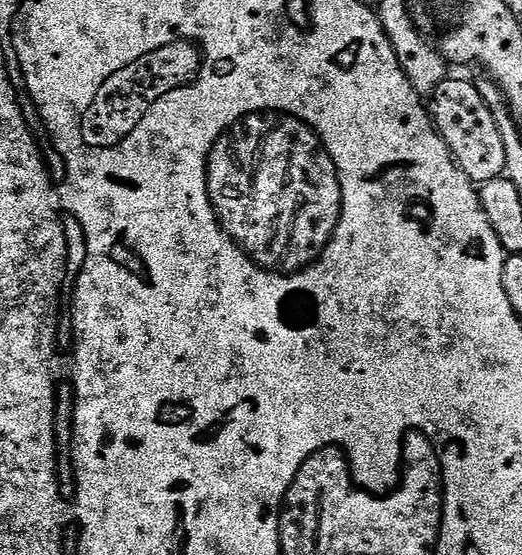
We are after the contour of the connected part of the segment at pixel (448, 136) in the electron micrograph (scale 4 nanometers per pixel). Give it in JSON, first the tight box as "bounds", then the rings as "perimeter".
{"bounds":[430,78,506,186],"perimeter":[[[445,78],[430,98],[432,125],[436,127],[442,142],[446,142],[456,165],[463,170],[466,178],[479,186],[504,174],[506,146],[502,146],[502,134],[498,134],[494,114],[490,114],[490,106],[482,102],[482,94],[478,94],[475,83],[471,79],[452,79]]]}

